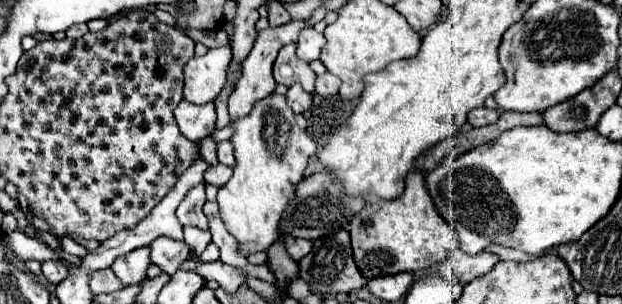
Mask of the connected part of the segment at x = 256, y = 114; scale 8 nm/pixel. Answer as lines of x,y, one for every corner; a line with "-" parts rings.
276,92
258,100
246,116
230,120
228,126
234,130
230,142
234,146
236,164
234,164
234,174
228,180
228,184
218,190
218,206
220,206
222,220
228,228
228,232
238,240
240,250
248,256
250,252
266,250
268,244
272,244
278,238
280,216
282,216
284,208
288,206
288,200
294,196
294,186
302,180
304,168
308,166
308,158
314,156
316,142
306,134
306,130
302,130
296,124
294,112
286,104
286,96
276,94

